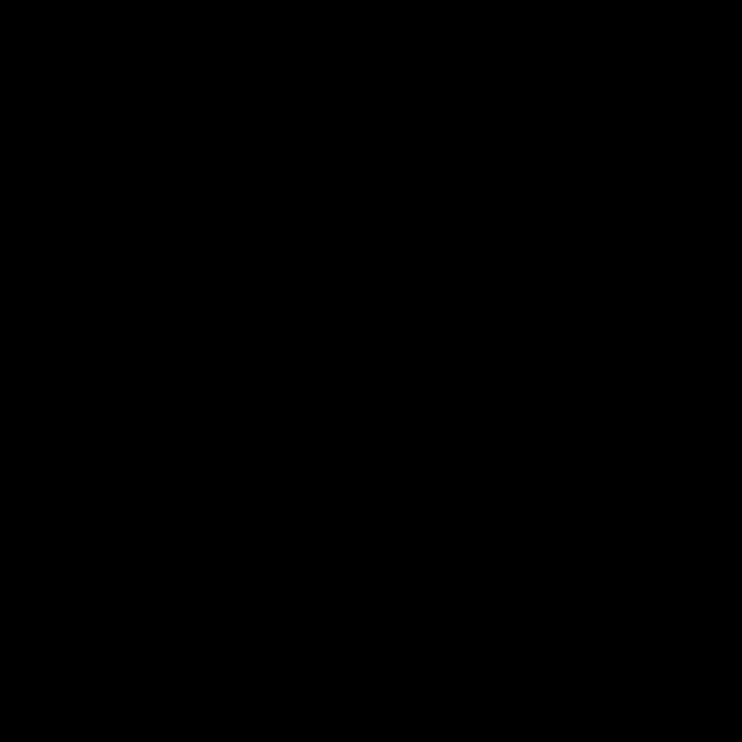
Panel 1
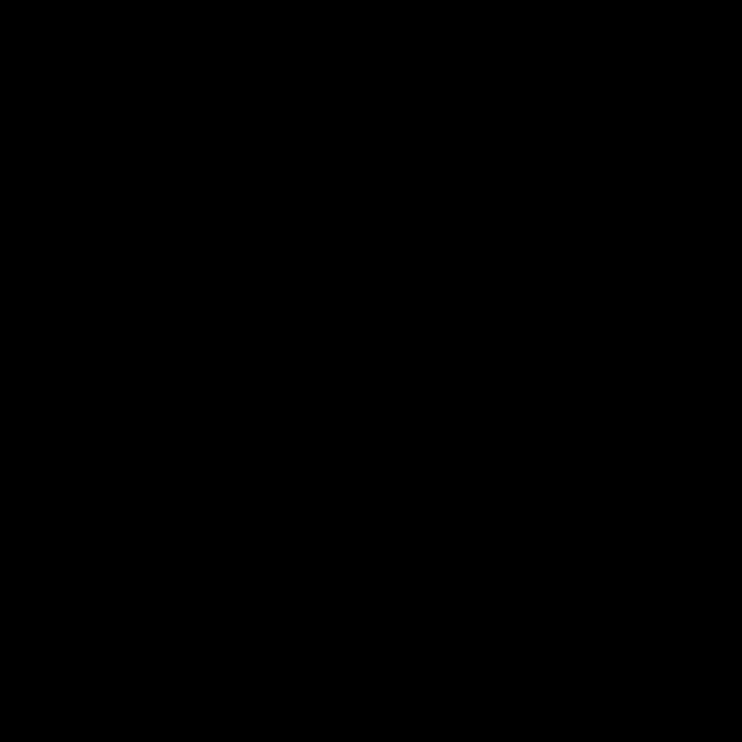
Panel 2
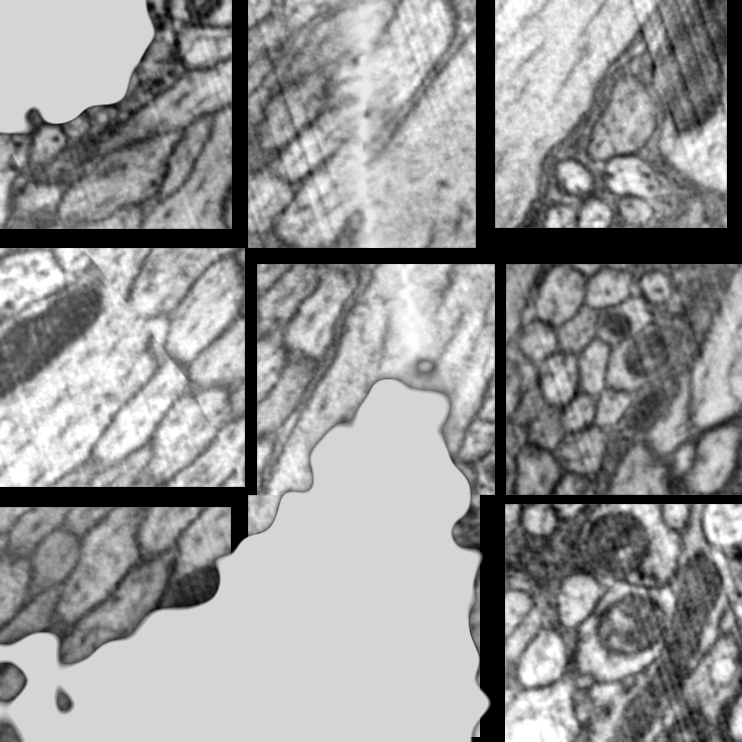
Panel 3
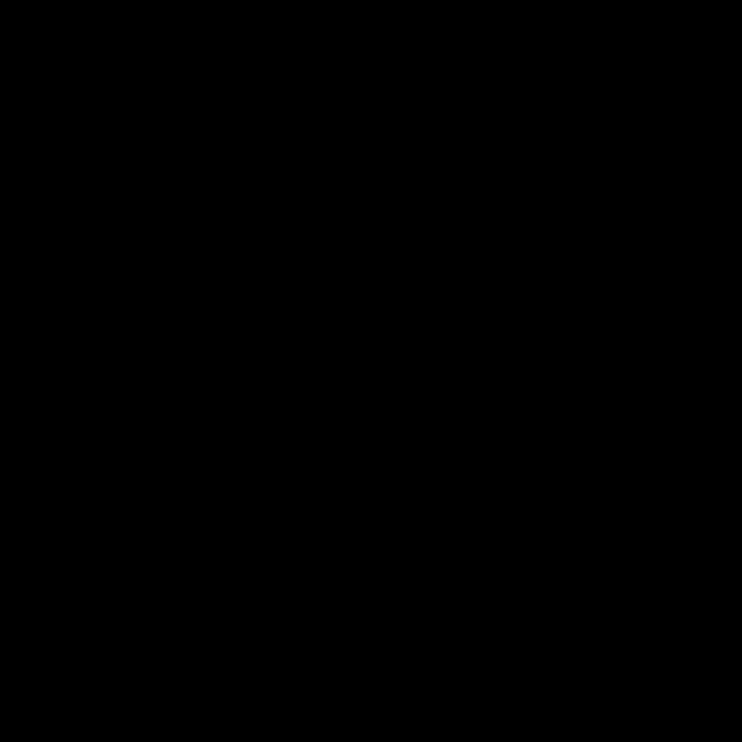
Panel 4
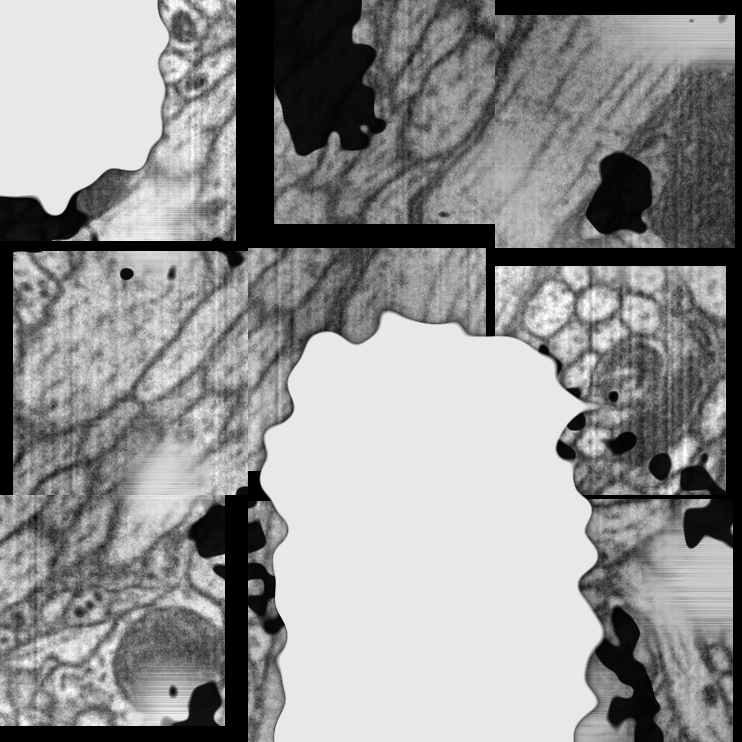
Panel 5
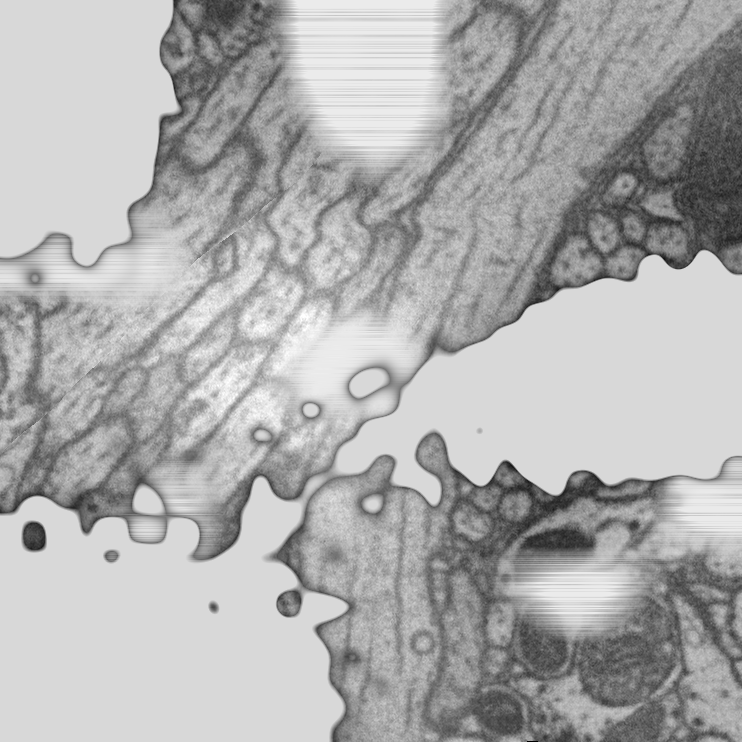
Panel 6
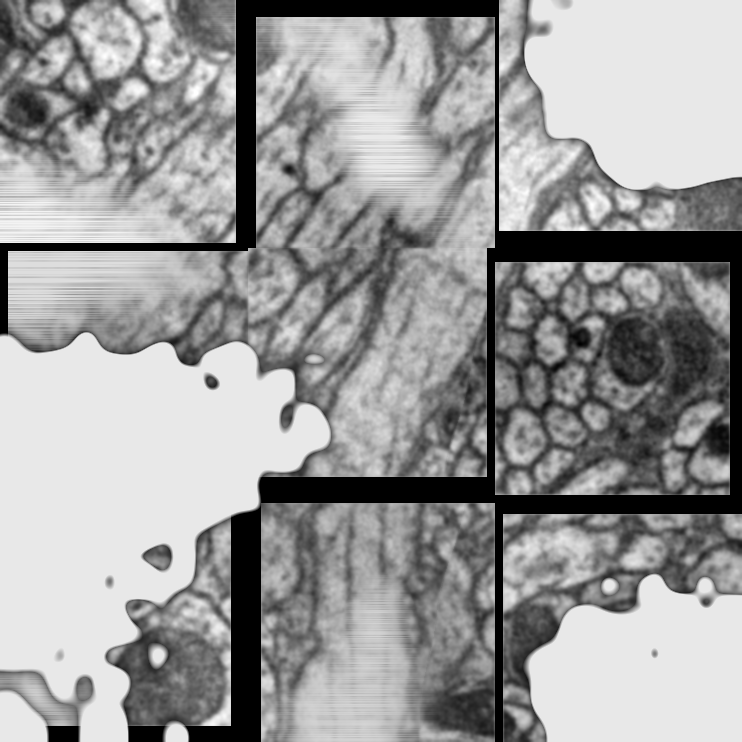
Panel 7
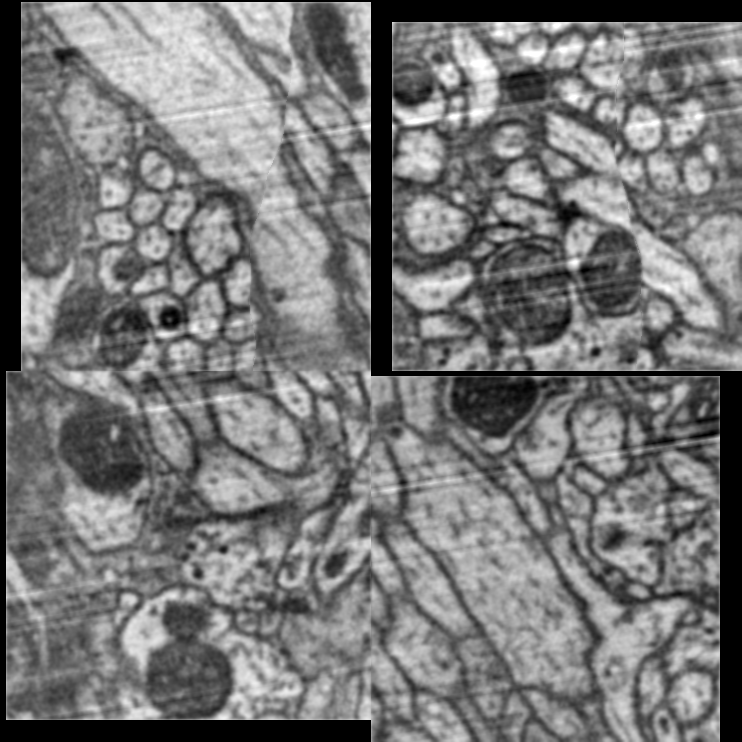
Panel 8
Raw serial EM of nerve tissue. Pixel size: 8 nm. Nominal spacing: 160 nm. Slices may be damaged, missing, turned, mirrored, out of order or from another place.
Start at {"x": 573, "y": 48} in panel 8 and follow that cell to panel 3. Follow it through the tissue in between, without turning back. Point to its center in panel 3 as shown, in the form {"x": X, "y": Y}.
{"x": 583, "y": 453}

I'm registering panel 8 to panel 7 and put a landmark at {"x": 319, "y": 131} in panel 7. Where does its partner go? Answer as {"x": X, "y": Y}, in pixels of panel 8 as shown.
{"x": 403, "y": 491}

